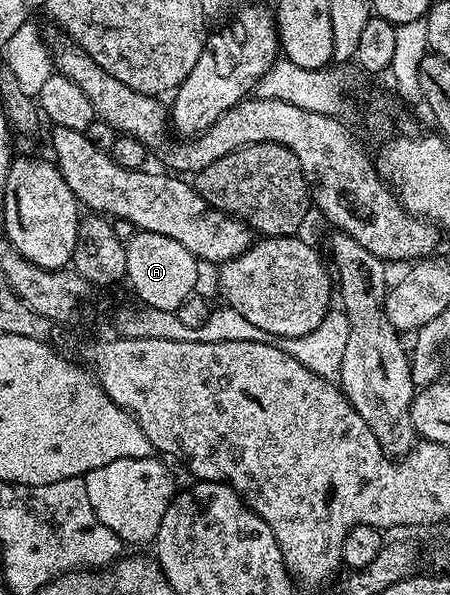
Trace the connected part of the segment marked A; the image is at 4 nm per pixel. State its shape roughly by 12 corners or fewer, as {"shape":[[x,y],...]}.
{"shape":[[164,235],[126,246],[141,304],[179,312],[201,264]]}

